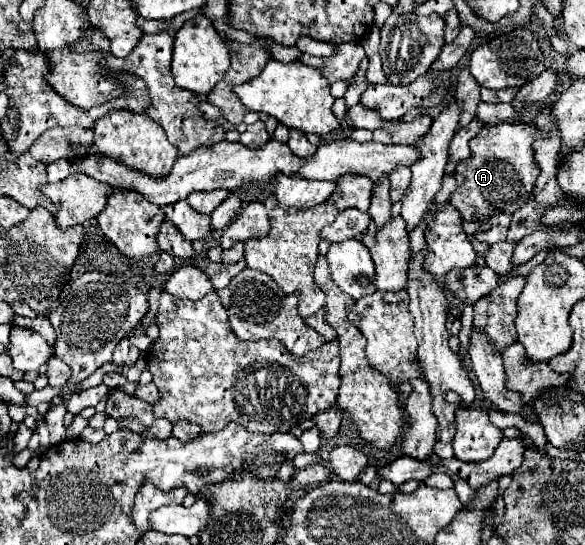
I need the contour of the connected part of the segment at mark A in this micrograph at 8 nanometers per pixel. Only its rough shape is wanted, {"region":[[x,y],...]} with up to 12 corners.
{"region":[[529,123],[485,125],[455,167],[465,221],[511,215],[539,167]]}

